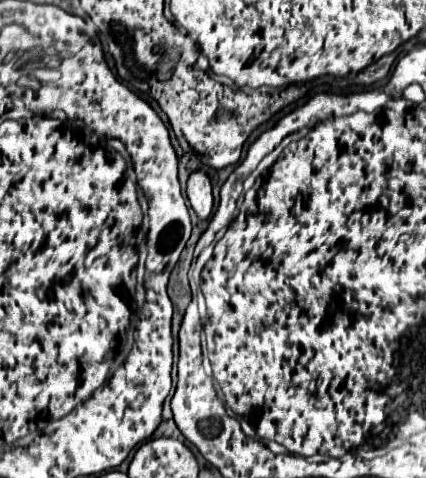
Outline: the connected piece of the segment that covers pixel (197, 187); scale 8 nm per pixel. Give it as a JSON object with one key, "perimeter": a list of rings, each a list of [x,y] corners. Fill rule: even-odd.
{"perimeter":[[[197,171],[191,173],[189,181],[187,181],[187,197],[189,203],[193,207],[193,211],[197,213],[199,219],[209,219],[211,211],[213,211],[213,195],[211,195],[211,181],[205,173]]]}

